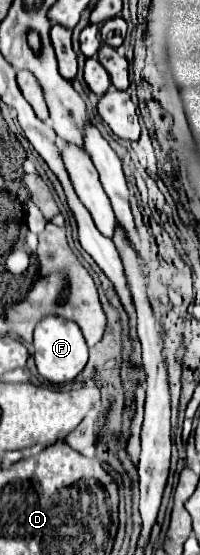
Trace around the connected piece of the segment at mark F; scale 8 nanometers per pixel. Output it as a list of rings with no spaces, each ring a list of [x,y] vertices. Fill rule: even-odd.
[[[46,315],[42,321],[38,321],[34,329],[34,347],[36,347],[34,359],[38,373],[50,383],[72,381],[88,361],[88,347],[80,327],[74,321],[66,321],[60,315]]]

